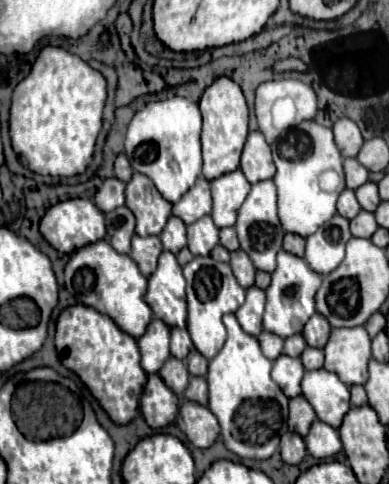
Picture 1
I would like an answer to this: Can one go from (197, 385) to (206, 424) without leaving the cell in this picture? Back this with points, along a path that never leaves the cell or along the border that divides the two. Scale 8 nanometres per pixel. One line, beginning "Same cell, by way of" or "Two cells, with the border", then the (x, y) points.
Two cells, with the border (183, 398), (191, 400), (192, 402), (197, 402), (198, 404), (202, 404), (202, 406), (207, 406)

